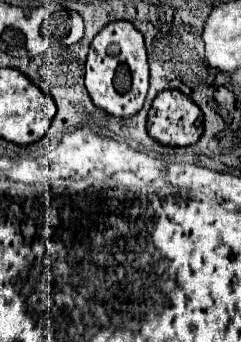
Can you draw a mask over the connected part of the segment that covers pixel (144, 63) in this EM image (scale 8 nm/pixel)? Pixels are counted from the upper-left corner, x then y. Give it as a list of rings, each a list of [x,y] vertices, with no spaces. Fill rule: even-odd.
[[[128,21],[106,25],[94,37],[86,59],[86,89],[96,107],[114,117],[136,115],[148,91],[148,57],[142,33]]]

